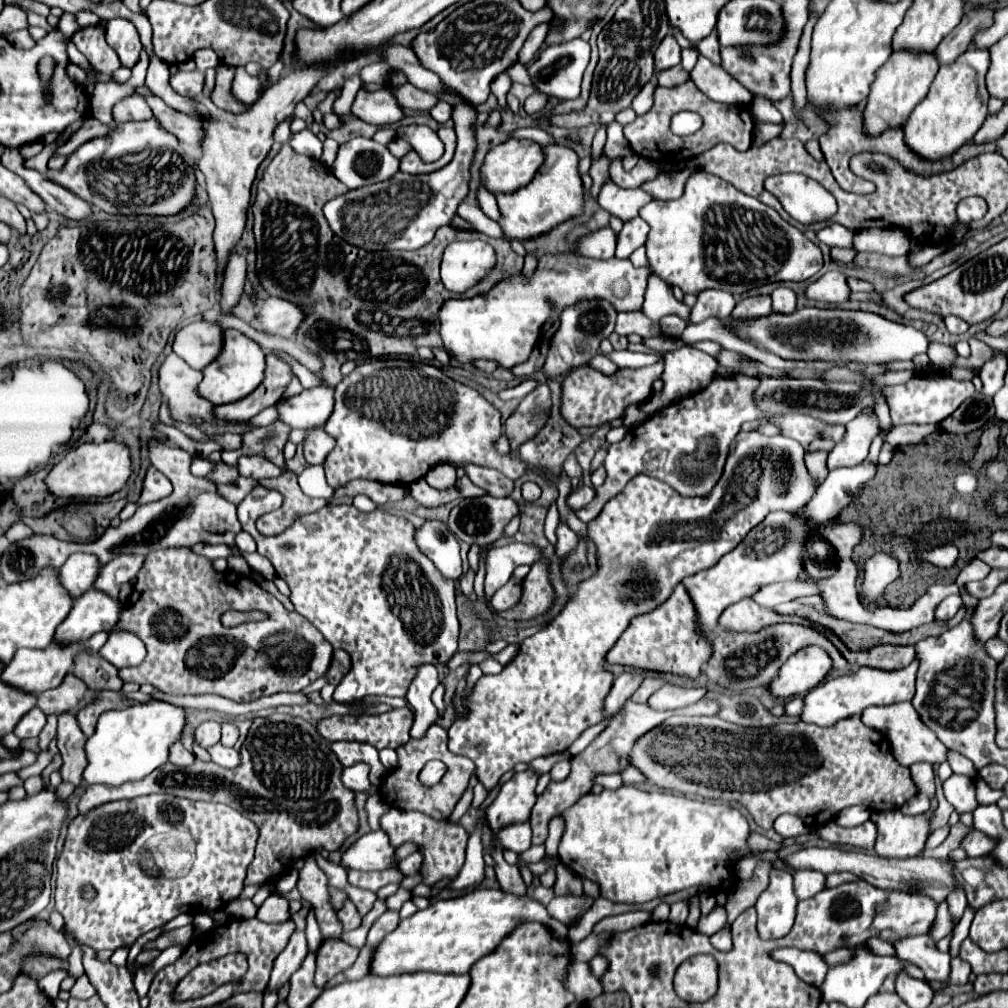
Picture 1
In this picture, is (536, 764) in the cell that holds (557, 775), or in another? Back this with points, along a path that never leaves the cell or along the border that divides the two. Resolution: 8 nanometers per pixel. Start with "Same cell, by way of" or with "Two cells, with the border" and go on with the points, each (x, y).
Two cells, with the border (550, 773), (550, 769), (552, 769), (552, 767), (554, 767), (554, 765), (556, 765), (558, 761), (572, 760)

